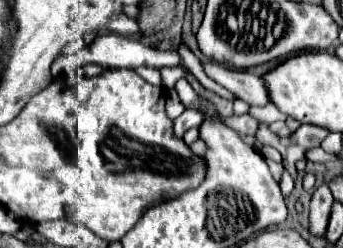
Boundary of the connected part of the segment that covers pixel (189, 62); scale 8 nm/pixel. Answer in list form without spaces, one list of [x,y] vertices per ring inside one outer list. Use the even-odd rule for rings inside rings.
[[[181,42],[178,46],[178,52],[182,57],[182,64],[195,76],[195,78],[207,89],[217,93],[230,101],[235,100],[235,96],[227,89],[217,84],[209,78],[202,67],[201,61],[191,52],[188,46]]]

